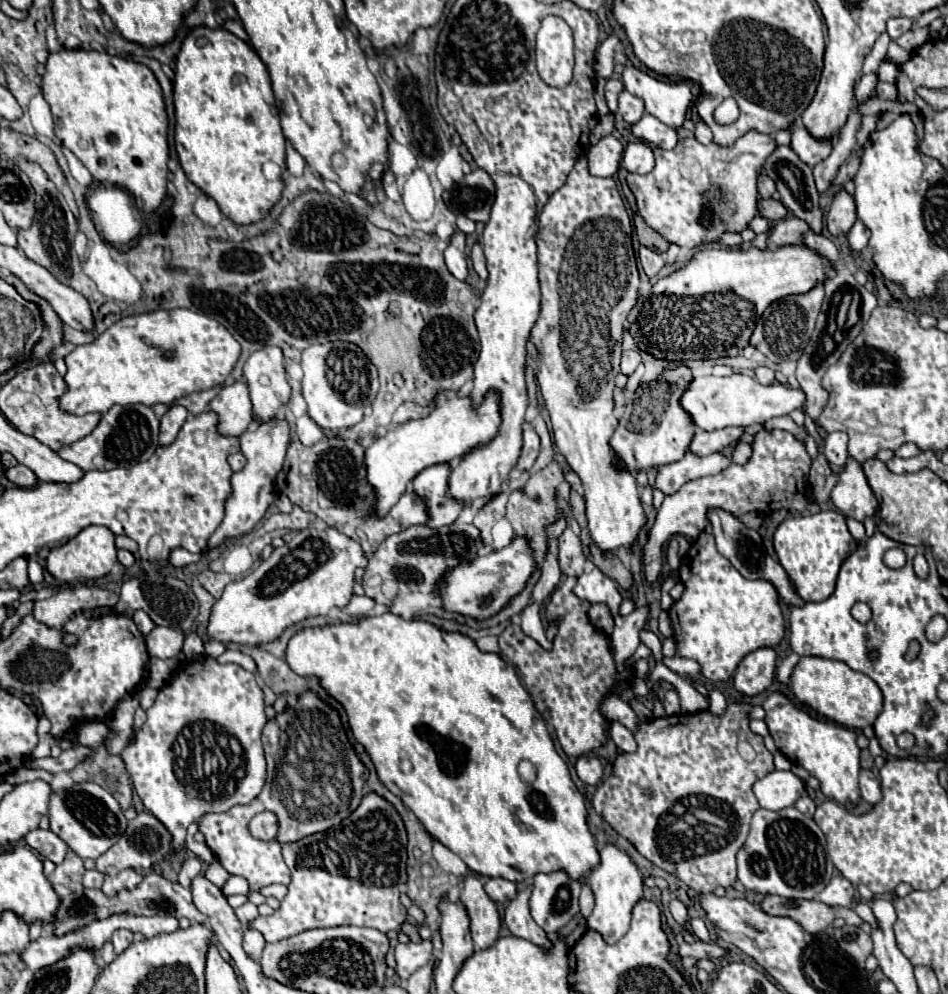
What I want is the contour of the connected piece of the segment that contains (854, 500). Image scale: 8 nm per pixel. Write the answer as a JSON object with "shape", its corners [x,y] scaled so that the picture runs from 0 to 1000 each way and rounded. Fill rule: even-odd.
{"shape":[[[895,460],[890,474],[884,476],[884,486],[878,492],[878,506],[892,520],[901,520],[905,524],[920,520],[926,512],[926,504],[914,484],[911,472],[899,460]]]}

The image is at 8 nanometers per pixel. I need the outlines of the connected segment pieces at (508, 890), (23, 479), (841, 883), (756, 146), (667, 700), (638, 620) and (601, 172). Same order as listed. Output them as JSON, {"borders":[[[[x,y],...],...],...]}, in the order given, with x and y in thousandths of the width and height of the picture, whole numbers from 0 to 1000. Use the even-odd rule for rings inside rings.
{"borders":[[[[530,882],[513,884],[511,894],[523,908],[534,908],[534,906],[542,904],[542,900],[544,900],[544,888],[536,886],[536,884],[530,884]]],[[[25,468],[11,470],[11,472],[4,474],[4,478],[6,478],[8,484],[13,484],[13,486],[19,488],[19,490],[34,490],[34,488],[40,484],[38,478],[36,478],[30,470],[25,470]]],[[[882,880],[873,892],[861,900],[861,904],[876,912],[897,912],[901,906],[901,890],[888,880]]],[[[789,132],[770,148],[757,144],[738,146],[732,138],[717,140],[709,152],[690,150],[692,166],[686,174],[662,174],[660,180],[677,220],[705,244],[732,251],[757,244],[762,234],[783,234],[789,230],[800,214],[797,180],[816,150],[819,142],[814,136],[800,132]]],[[[703,695],[700,703],[698,703],[700,715],[703,719],[715,719],[717,717],[717,709],[715,709],[715,697],[713,695]]],[[[679,611],[673,617],[669,615],[662,621],[654,621],[652,619],[648,623],[648,627],[650,627],[648,635],[646,635],[648,645],[643,647],[643,651],[648,655],[648,663],[652,665],[650,671],[656,671],[656,667],[660,669],[660,665],[665,663],[675,648],[674,637],[679,625],[681,625],[681,615],[684,613]]],[[[646,136],[635,138],[619,152],[622,176],[646,178],[654,168],[654,156],[656,156],[656,144]]]]}

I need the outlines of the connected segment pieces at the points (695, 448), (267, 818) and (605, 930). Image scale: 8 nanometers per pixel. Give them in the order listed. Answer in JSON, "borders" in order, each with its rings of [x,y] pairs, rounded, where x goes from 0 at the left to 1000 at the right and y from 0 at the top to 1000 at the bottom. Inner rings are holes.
{"borders":[[[[766,430],[759,434],[751,434],[751,436],[736,432],[728,446],[728,456],[736,458],[736,460],[759,456],[766,450],[770,450],[772,446],[776,446],[783,440],[783,436],[785,436],[783,430]]],[[[276,816],[264,826],[262,836],[268,844],[287,846],[293,840],[293,822],[287,816]]],[[[639,848],[633,854],[633,868],[624,874],[620,888],[629,902],[627,916],[620,923],[620,933],[631,937],[641,949],[650,949],[665,935],[665,916],[677,902],[677,880],[660,856]]]]}

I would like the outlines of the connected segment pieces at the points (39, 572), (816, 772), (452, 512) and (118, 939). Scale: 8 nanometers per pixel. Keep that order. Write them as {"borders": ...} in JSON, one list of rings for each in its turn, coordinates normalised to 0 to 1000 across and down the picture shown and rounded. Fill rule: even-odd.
{"borders":[[[[34,560],[32,562],[32,568],[30,568],[30,576],[32,576],[32,585],[38,589],[38,587],[44,587],[44,582],[46,582],[46,572],[44,572],[44,568]]],[[[816,695],[808,701],[808,707],[804,707],[804,711],[808,709],[808,729],[810,729],[810,735],[812,739],[816,741],[819,745],[819,752],[840,770],[848,772],[857,782],[861,782],[865,786],[865,794],[867,798],[886,808],[886,810],[903,810],[903,806],[907,804],[907,798],[905,798],[905,778],[907,778],[907,752],[903,749],[903,737],[895,731],[888,731],[888,729],[878,729],[878,727],[871,727],[871,725],[865,725],[861,721],[857,721],[854,717],[846,715],[844,711],[840,711],[827,697],[823,695]]],[[[460,466],[456,470],[445,472],[437,484],[437,496],[451,506],[451,528],[454,530],[466,530],[481,524],[485,514],[489,512],[489,504],[475,500],[473,496],[473,482],[475,482],[475,468],[473,466]]],[[[127,935],[127,937],[122,937],[120,941],[118,941],[118,949],[120,949],[120,957],[122,959],[129,959],[137,949],[139,949],[139,945],[141,945],[141,941],[137,939],[137,937],[133,937],[133,935]]]]}

